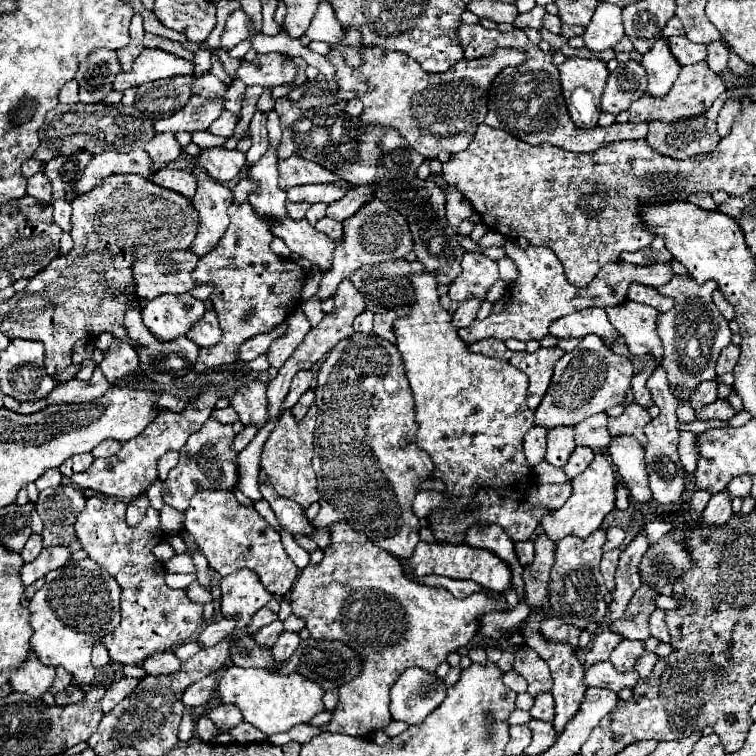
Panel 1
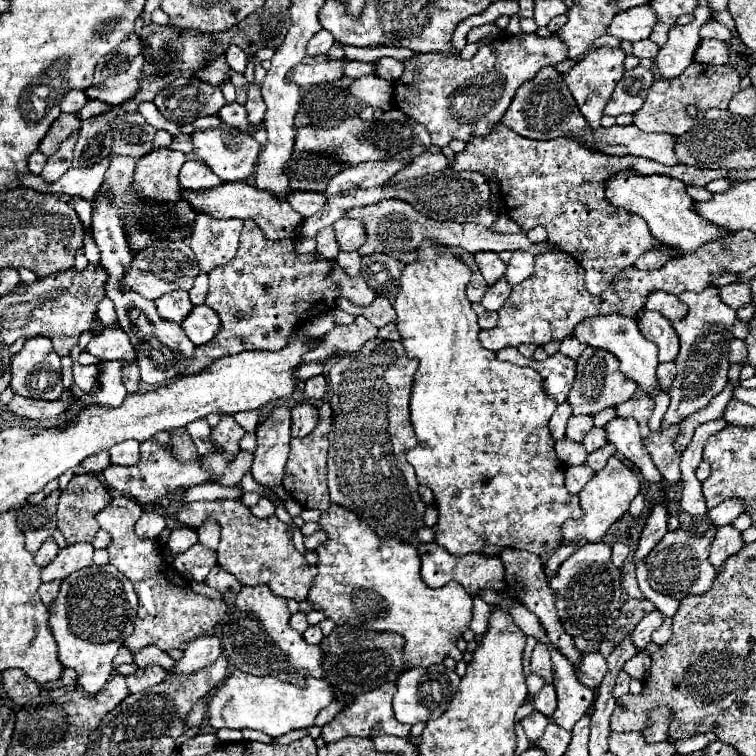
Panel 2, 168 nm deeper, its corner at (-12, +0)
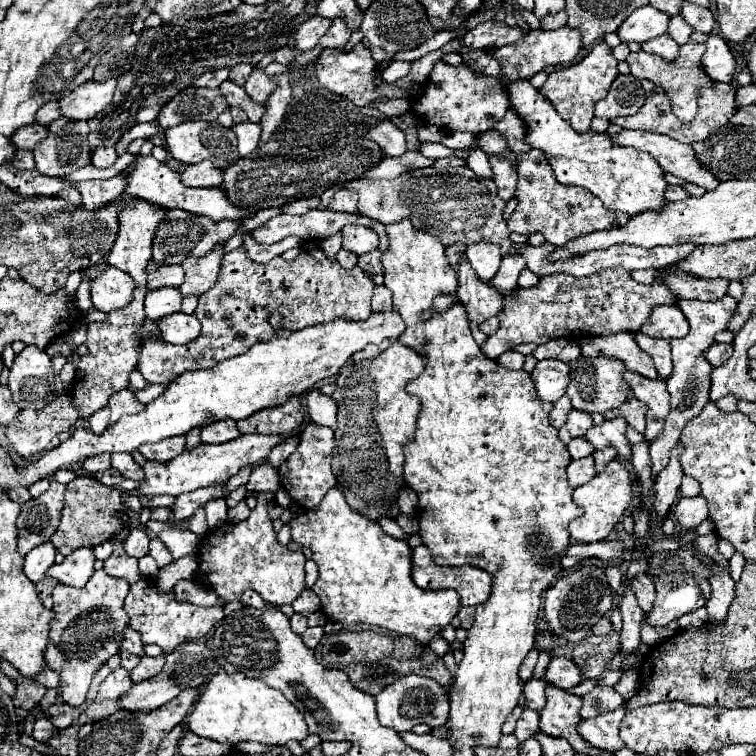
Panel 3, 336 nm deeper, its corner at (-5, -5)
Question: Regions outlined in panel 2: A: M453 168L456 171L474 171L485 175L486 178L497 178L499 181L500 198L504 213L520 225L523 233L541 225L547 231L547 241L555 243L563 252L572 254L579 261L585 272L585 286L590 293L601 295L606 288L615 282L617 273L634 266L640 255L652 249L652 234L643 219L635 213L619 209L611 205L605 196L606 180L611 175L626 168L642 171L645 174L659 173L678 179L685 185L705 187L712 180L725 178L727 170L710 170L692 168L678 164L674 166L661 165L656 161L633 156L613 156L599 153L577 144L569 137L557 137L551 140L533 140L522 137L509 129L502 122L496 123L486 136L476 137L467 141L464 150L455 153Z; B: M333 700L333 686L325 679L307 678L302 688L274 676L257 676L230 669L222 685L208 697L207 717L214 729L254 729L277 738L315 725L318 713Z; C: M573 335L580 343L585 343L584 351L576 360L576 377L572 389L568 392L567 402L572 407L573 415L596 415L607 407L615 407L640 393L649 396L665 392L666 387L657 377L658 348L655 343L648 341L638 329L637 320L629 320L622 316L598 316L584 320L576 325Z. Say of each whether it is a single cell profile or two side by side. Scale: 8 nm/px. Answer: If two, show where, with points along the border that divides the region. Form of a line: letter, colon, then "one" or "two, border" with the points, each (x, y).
A: one
B: one
C: two, border (586, 346), (608, 350), (616, 357), (619, 370), (633, 381), (639, 390)

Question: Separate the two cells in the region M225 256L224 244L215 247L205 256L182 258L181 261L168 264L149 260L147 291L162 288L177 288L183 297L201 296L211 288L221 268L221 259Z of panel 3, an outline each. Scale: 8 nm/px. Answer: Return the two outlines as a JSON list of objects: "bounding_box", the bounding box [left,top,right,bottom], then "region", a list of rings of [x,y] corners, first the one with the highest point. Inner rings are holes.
[{"bounding_box":[179,244,225,297],"region":[[[220,244],[215,245],[205,256],[189,255],[182,258],[181,267],[185,271],[185,276],[179,290],[183,297],[191,295],[199,297],[215,284],[223,256],[225,256],[225,246]]]},{"bounding_box":[146,259,185,291],"region":[[[150,259],[146,273],[148,274],[147,291],[166,287],[179,289],[181,283],[184,282],[185,276],[181,261],[168,264],[166,262],[155,263],[155,261]]]}]

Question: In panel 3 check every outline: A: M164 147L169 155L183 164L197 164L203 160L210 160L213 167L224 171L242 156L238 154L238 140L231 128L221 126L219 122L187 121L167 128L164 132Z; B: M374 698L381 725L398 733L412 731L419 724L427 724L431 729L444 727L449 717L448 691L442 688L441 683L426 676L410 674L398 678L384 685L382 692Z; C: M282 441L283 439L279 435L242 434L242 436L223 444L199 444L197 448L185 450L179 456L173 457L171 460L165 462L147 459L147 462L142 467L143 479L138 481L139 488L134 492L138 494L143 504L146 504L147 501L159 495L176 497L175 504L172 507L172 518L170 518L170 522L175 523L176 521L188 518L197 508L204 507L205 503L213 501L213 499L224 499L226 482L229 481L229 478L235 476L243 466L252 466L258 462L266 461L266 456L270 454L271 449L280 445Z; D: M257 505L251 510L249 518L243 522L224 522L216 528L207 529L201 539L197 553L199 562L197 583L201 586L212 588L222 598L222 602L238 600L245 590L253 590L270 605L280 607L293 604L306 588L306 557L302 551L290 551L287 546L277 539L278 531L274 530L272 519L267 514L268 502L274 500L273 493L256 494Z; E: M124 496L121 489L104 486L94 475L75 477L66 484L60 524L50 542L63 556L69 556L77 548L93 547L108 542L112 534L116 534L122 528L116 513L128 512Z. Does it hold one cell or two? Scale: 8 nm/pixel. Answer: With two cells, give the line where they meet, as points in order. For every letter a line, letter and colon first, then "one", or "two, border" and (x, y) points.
A: one
B: one
C: two, border (225, 483), (223, 481), (220, 484), (211, 484), (192, 489), (176, 497)
D: one
E: one

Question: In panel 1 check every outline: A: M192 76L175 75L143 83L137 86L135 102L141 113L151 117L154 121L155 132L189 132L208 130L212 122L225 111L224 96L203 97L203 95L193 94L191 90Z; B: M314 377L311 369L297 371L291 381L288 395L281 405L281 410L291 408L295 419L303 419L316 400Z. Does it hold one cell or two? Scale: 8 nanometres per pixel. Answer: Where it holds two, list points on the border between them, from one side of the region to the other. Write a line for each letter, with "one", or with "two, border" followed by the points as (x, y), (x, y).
A: two, border (193, 94), (181, 107), (154, 122)
B: two, border (313, 387), (311, 386), (291, 408)

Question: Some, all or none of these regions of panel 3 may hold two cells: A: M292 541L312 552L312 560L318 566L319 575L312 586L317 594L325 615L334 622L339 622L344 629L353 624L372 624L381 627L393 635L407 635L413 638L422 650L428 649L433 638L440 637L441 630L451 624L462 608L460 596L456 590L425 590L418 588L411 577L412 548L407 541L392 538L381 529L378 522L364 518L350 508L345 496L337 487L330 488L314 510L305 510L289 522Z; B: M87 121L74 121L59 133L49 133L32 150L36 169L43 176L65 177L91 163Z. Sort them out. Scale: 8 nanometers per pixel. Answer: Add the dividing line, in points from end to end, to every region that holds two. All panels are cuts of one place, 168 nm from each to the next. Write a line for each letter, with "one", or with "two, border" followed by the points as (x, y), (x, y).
A: one
B: one

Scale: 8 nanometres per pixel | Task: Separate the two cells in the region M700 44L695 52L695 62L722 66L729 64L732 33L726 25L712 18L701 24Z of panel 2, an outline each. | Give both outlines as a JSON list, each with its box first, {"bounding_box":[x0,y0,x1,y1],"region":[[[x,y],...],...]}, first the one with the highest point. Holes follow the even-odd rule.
[{"bounding_box":[699,18,732,44],"region":[[[712,18],[709,21],[701,24],[699,34],[701,39],[719,39],[719,41],[724,41],[727,44],[731,44],[732,33],[726,25],[716,21]]]},{"bounding_box":[695,39,729,66],"region":[[[701,39],[695,52],[695,62],[722,66],[729,64],[729,44],[719,39]]]}]

